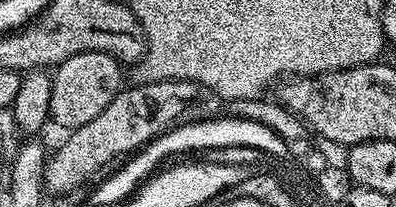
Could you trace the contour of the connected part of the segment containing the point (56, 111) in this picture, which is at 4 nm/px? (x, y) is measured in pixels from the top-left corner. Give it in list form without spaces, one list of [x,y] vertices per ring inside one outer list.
[[[78,53],[65,63],[59,64],[52,75],[52,92],[50,93],[50,119],[54,124],[71,129],[86,125],[86,121],[94,121],[110,101],[122,90],[120,83],[122,64],[119,59],[106,53]]]

